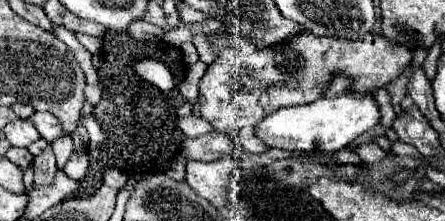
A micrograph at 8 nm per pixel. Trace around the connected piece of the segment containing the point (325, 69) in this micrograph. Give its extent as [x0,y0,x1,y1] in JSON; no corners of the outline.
[200,30,412,154]

